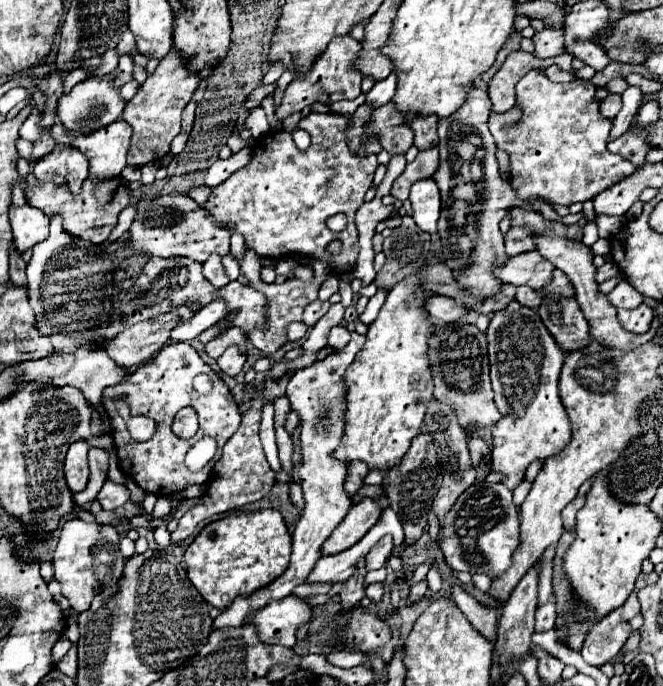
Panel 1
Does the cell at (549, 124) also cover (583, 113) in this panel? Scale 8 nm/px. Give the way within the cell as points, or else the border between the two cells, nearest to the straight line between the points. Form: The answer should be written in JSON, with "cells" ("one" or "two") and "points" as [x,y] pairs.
{"cells":"one","points":[[561,111]]}

